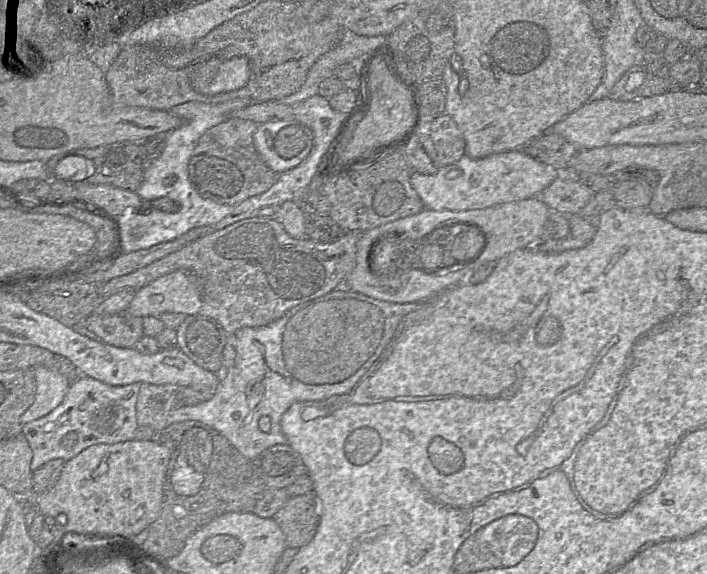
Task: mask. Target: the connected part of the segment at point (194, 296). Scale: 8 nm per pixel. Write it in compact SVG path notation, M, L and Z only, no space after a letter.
M175 270L137 290L126 311L138 317L165 312L198 314L202 306L201 282L192 273Z

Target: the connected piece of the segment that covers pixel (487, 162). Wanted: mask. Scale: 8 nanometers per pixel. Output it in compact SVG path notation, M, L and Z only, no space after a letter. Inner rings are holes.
M520 149L473 159L463 155L456 163L440 167L435 174L412 171L410 183L424 203L432 210L470 211L539 197L561 171L542 163Z

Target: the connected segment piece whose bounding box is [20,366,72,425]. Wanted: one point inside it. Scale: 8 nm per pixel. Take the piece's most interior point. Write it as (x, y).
(51, 387)

